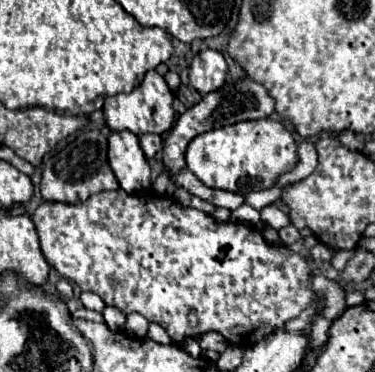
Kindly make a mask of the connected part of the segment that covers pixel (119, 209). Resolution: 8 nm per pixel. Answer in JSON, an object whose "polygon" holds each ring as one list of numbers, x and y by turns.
{"polygon":[[122,188,120,190,114,190,114,192,100,192,100,194,94,194,90,196,86,202,78,204,78,206,70,206,70,204,60,204,60,202,44,202,42,206,36,208,34,212,34,224,36,224,36,230,38,230,38,236,40,236,40,246,42,246,42,252,46,256,46,260,64,276,68,278,70,282,78,284,80,290,90,290,90,292,96,292,104,304,110,304,110,306,118,306,124,314,128,312,138,312,142,314,148,322,156,322,160,324,174,342,182,342,184,338,196,338,196,336,202,336,204,332,220,332,230,344,234,346,252,346,254,342,258,342,260,338,264,338,266,334,274,332,276,328,282,328,286,320,292,320,296,318,308,304,310,300,316,296,312,290,310,290,310,266,308,262,288,250,286,246,280,246,280,244,268,244,262,234,248,226,248,224,242,224,242,222,224,222,224,224,218,224,214,222,208,214,200,212,200,210,194,210,194,208,182,208,178,206,172,198,168,196,158,196,158,194,144,194,144,196,130,196,126,194]]}

